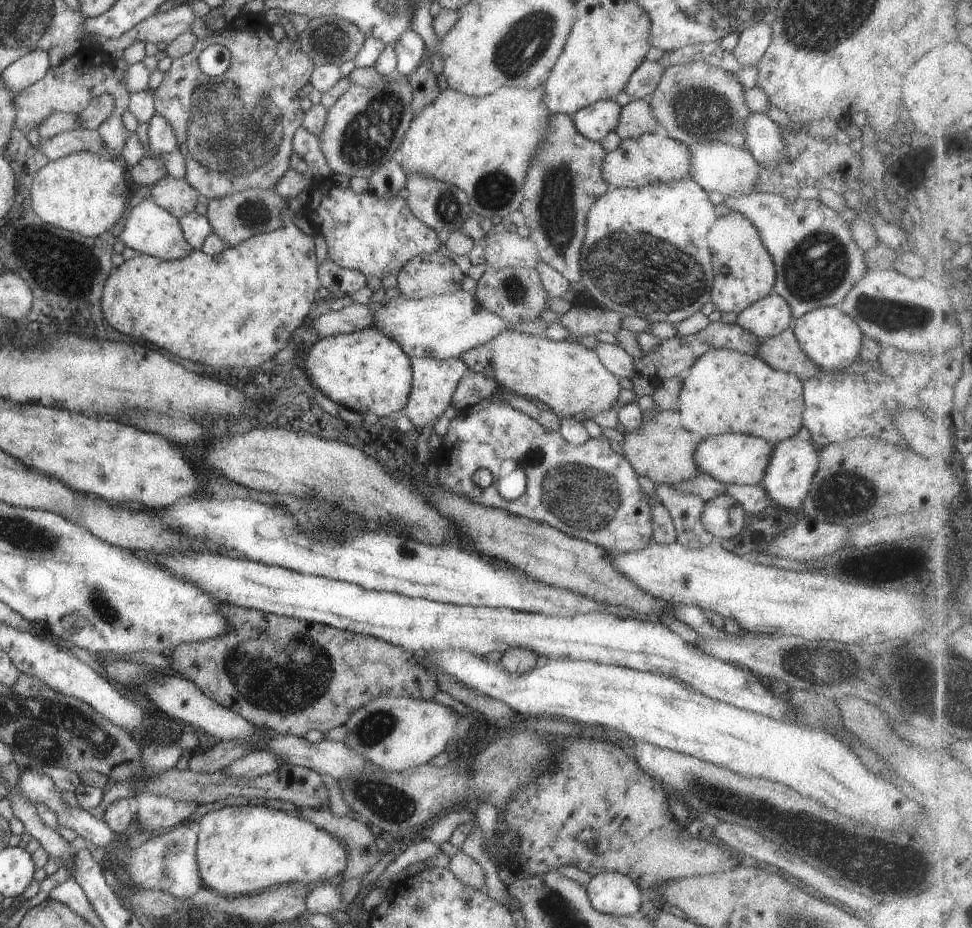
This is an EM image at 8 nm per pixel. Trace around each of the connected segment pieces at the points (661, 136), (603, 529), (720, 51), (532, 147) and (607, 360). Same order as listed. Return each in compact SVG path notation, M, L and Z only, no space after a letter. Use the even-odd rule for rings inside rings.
M657 131L624 138L611 152L605 152L602 160L602 176L611 189L617 187L637 188L648 184L660 182L674 182L689 177L688 158L689 147L678 140L672 139L667 134Z
M490 396L454 416L436 457L437 482L441 487L483 507L499 508L512 515L547 524L568 536L619 553L641 551L653 540L649 496L640 487L639 476L634 472L629 460L614 451L607 438L589 438L584 444L573 445L562 437L559 431L544 428L536 419ZM479 468L488 468L493 474L493 481L486 488L478 487L472 481L472 475ZM515 468L522 468L527 474L527 485L524 492L515 501L511 501L500 494L498 487L499 480Z
M721 40L687 45L674 51L665 52L658 60L658 64L662 68L666 68L691 61L708 62L712 66L732 73L743 68L733 52L728 52L721 47Z
M544 85L534 89L503 87L486 96L467 96L452 88L418 114L400 144L400 168L406 176L424 174L466 193L472 210L499 221L519 210L530 160L546 134L551 114L544 104Z
M612 339L608 342L599 341L594 350L600 357L602 364L619 380L632 378L636 373L634 358Z

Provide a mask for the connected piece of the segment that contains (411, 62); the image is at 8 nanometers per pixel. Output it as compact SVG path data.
M408 29L393 44L397 55L396 74L399 78L409 78L421 64L424 56L424 40L413 29Z

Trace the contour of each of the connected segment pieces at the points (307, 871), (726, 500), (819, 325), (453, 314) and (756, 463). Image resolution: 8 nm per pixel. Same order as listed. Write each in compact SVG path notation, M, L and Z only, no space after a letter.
M225 806L205 814L197 826L196 860L204 886L224 896L237 897L269 891L284 883L319 883L339 880L349 863L347 850L335 835L300 816L266 806Z
M726 494L707 500L701 514L703 527L717 541L732 538L744 528L744 517L747 512L741 504Z
M837 306L822 307L807 312L794 320L792 327L800 348L820 370L844 372L849 370L850 365L859 356L864 336L862 329L851 316L844 314Z
M465 291L436 295L423 299L411 299L404 294L392 298L386 296L381 303L369 303L372 326L384 336L394 339L410 357L449 359L484 344L502 331L524 330L521 324L510 325L501 317L490 313L475 298Z
M726 433L706 437L694 451L694 462L700 472L712 476L724 484L759 485L765 475L765 470L771 459L775 444L766 439L760 439L742 433Z

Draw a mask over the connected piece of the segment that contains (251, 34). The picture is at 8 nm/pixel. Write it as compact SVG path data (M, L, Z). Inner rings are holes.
M253 9L241 13L235 17L230 23L230 26L226 26L221 32L212 36L207 36L205 39L198 39L194 48L188 54L173 59L171 68L163 74L163 80L160 86L152 90L153 91L153 103L156 112L166 118L167 122L173 128L174 134L177 138L178 149L183 154L185 163L187 164L187 173L185 178L189 183L198 191L198 196L206 196L208 199L224 198L231 194L236 194L247 189L254 190L270 190L272 191L280 178L290 169L290 158L293 154L293 137L303 124L304 111L301 108L301 101L298 92L311 82L312 74L315 70L315 65L312 60L308 58L308 54L302 52L302 46L300 46L300 39L292 41L286 36L281 42L276 42L271 37L271 27L269 24L265 24L262 15L254 12ZM212 44L220 44L229 50L232 50L234 54L234 62L231 62L231 66L220 76L210 77L204 74L199 67L200 52L211 46Z

